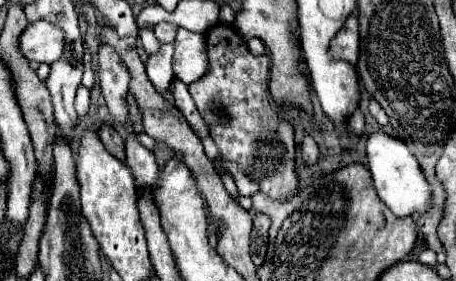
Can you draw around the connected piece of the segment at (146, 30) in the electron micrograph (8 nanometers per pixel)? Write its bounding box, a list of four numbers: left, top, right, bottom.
[137,24,161,54]

